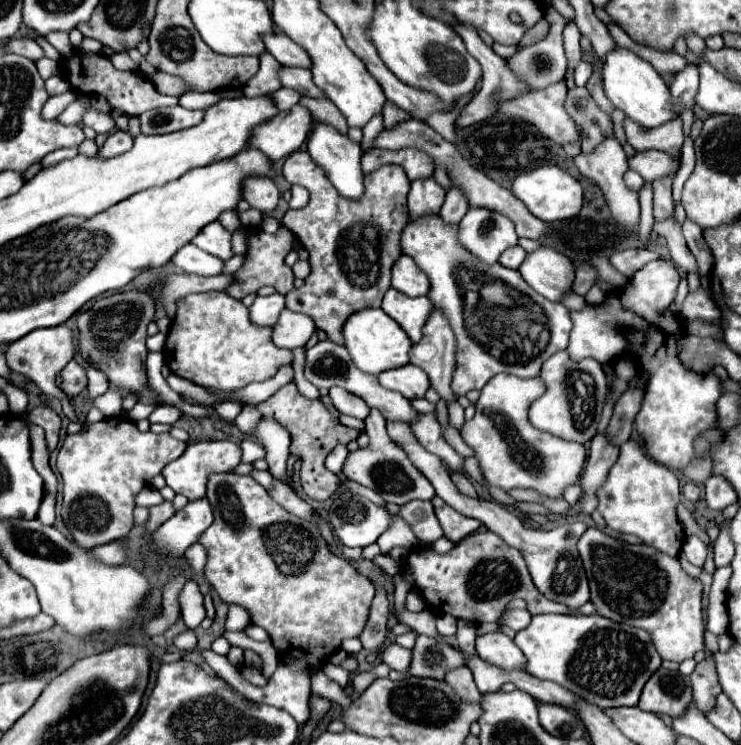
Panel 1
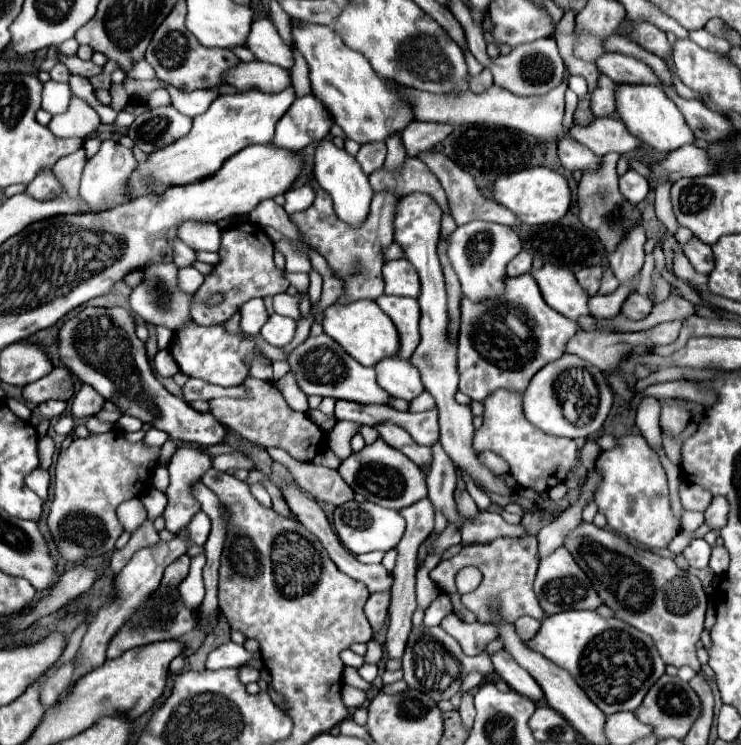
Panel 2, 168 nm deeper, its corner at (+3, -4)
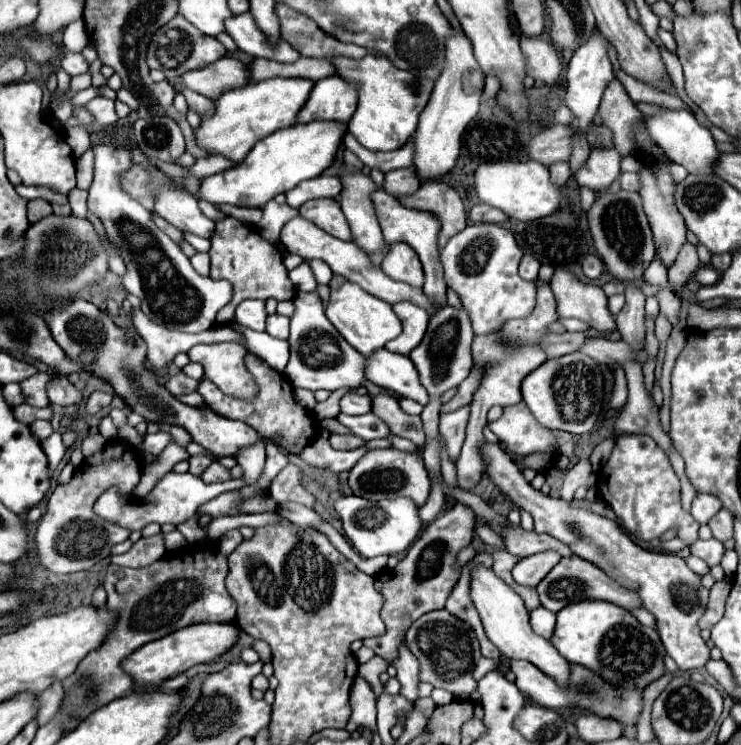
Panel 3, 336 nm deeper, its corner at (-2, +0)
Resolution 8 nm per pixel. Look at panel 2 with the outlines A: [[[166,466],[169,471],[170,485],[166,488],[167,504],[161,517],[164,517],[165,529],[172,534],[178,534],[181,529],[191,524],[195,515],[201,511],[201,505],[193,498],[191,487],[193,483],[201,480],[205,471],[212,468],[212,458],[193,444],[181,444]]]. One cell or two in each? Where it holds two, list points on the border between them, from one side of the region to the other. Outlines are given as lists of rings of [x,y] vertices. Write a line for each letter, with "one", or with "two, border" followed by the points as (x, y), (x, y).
A: one

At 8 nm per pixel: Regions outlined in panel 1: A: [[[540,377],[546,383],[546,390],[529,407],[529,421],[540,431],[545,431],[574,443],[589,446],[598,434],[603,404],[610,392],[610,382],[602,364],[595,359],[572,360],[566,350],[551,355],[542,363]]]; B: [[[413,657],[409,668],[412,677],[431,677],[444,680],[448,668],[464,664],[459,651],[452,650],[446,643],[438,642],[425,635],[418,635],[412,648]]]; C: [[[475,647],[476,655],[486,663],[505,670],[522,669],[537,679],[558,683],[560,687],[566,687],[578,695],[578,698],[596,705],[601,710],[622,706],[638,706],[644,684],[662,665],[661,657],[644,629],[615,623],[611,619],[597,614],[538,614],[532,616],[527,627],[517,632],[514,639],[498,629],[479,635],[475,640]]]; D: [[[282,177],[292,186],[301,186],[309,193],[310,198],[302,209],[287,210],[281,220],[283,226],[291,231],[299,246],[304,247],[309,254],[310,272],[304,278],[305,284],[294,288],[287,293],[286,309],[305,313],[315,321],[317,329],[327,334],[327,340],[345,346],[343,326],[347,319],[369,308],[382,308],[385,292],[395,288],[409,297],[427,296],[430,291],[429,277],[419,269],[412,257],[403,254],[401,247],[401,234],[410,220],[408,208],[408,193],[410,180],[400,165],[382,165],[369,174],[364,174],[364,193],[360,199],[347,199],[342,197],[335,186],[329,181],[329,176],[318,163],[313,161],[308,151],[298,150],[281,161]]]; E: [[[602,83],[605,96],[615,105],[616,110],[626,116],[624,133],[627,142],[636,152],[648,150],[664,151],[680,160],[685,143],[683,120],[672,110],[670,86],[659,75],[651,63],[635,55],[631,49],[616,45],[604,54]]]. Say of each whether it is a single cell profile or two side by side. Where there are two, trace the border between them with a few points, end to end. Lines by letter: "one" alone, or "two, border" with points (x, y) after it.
A: one
B: one
C: two, border (514, 639), (514, 643), (525, 655), (525, 662), (521, 668)
D: two, border (402, 253), (391, 267), (391, 287)
E: two, border (676, 117), (650, 128), (645, 127), (632, 118), (626, 118)

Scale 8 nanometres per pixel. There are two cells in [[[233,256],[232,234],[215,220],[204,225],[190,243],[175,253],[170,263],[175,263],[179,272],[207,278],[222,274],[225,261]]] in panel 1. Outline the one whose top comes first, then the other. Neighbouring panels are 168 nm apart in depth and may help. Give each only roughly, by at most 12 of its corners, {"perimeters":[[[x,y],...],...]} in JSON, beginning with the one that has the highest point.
{"perimeters":[[[215,220],[190,243],[223,262],[234,256],[232,234]],[[187,243],[170,259],[177,271],[212,277],[225,262]]]}

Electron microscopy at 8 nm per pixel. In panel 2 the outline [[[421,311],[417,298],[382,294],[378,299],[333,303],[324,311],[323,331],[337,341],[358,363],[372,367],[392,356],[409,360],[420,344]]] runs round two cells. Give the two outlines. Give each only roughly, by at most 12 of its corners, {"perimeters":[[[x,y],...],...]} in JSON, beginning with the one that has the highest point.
{"perimeters":[[[382,294],[375,301],[398,331],[396,357],[409,360],[421,341],[417,298]],[[376,301],[333,303],[323,331],[358,363],[396,356],[399,335]]]}

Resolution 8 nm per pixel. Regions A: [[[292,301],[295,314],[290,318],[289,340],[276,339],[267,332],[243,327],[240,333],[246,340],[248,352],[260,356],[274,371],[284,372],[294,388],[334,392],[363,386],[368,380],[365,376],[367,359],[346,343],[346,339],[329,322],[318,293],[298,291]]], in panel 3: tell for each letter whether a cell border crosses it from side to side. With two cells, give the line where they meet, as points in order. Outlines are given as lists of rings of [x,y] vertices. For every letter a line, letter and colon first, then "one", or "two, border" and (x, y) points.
A: two, border (288, 340), (289, 358), (284, 366), (284, 371)

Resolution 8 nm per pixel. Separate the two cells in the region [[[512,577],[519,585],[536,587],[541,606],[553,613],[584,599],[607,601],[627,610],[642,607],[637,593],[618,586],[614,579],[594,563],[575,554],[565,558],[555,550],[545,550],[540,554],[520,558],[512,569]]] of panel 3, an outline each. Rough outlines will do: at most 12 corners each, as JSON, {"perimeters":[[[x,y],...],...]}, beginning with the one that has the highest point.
{"perimeters":[[[555,550],[520,558],[513,580],[536,587],[561,556]],[[561,556],[538,583],[541,606],[557,613],[584,599],[627,610],[637,593],[594,563]]]}

